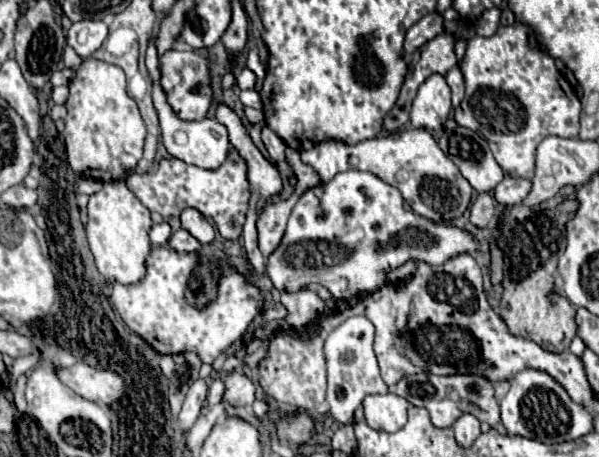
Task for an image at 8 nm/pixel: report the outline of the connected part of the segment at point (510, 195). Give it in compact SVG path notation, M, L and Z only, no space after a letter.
M504 177L494 189L494 199L500 205L518 205L526 199L530 189L532 189L532 181L528 181L528 179Z

